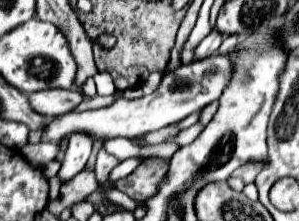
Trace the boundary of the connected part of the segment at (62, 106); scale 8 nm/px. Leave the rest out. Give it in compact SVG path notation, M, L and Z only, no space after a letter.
M48 88L48 90L38 90L28 94L30 106L42 114L42 116L60 116L70 112L82 102L82 92L76 88L64 90L64 88Z

